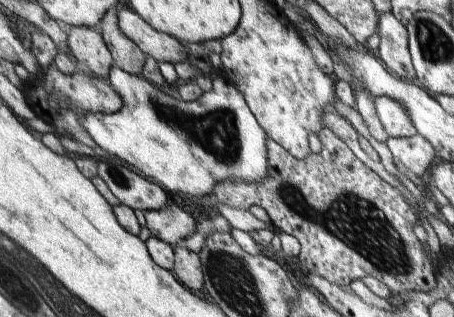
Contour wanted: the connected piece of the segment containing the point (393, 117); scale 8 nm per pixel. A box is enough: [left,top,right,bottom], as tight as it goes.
[373,96,418,138]

